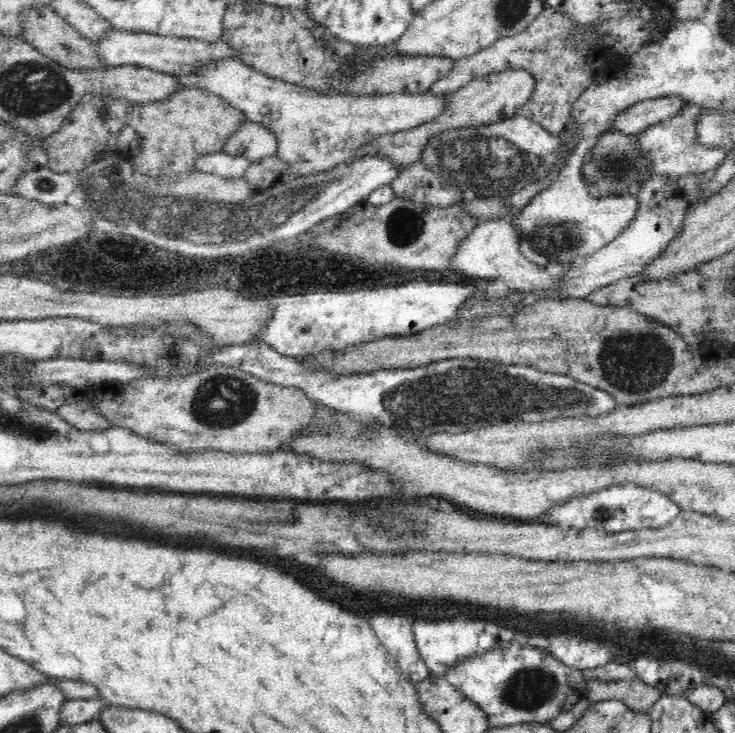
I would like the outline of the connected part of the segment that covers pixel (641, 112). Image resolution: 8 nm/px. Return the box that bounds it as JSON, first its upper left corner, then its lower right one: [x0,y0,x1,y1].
[608,96,686,135]

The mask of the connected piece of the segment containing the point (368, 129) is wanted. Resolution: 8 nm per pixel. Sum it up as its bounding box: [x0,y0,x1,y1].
[175,58,444,175]

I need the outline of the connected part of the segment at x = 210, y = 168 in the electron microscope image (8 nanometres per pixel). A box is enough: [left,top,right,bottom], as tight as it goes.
[196,152,250,178]

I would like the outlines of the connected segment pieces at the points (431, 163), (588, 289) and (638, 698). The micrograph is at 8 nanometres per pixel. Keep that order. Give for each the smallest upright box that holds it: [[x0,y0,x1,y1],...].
[[418,113,575,198],[549,174,712,300],[585,678,661,712]]

